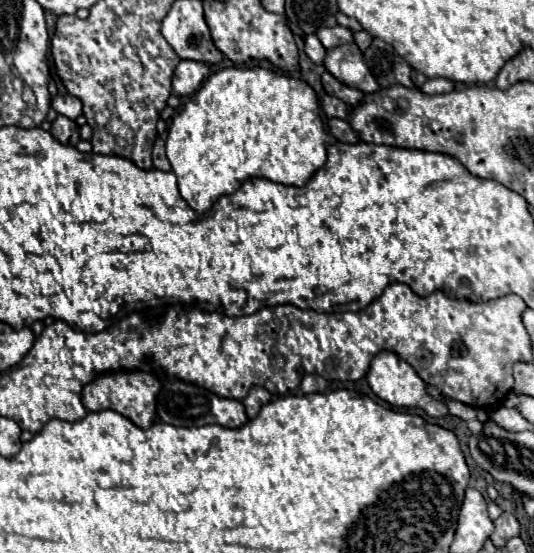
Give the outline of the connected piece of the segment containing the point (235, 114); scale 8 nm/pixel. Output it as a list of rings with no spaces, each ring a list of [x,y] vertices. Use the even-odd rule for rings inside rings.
[[[260,65],[228,67],[210,75],[168,129],[166,155],[178,177],[180,195],[204,213],[248,177],[304,185],[324,165],[326,151],[336,141],[324,129],[316,99],[306,81]]]

